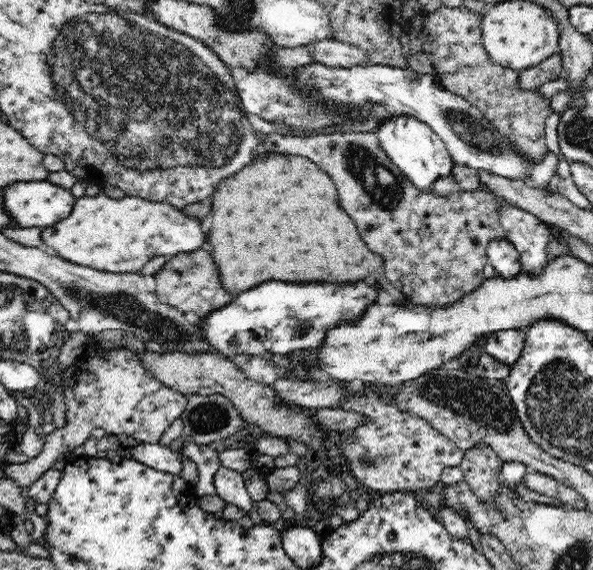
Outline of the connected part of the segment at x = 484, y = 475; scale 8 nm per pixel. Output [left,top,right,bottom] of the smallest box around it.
[459,442,502,502]

